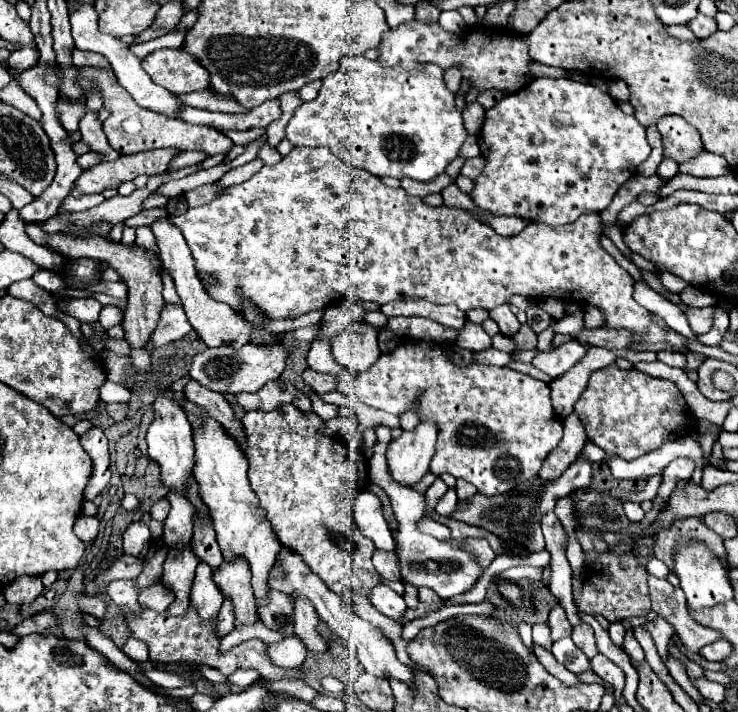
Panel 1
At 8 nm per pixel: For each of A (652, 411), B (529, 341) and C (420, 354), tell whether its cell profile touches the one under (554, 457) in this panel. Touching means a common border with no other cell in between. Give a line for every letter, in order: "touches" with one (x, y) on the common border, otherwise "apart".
A: touches (582, 424)
B: apart
C: touches (553, 448)

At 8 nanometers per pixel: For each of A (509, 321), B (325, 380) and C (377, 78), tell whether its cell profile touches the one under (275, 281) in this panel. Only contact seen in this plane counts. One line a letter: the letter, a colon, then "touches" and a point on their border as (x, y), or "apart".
A: touches (498, 305)
B: apart
C: touches (340, 158)

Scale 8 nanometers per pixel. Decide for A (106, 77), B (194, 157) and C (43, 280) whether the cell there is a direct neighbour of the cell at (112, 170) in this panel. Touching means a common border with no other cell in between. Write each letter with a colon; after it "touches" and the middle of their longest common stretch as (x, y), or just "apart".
A: touches (151, 149)
B: touches (171, 160)
C: apart

